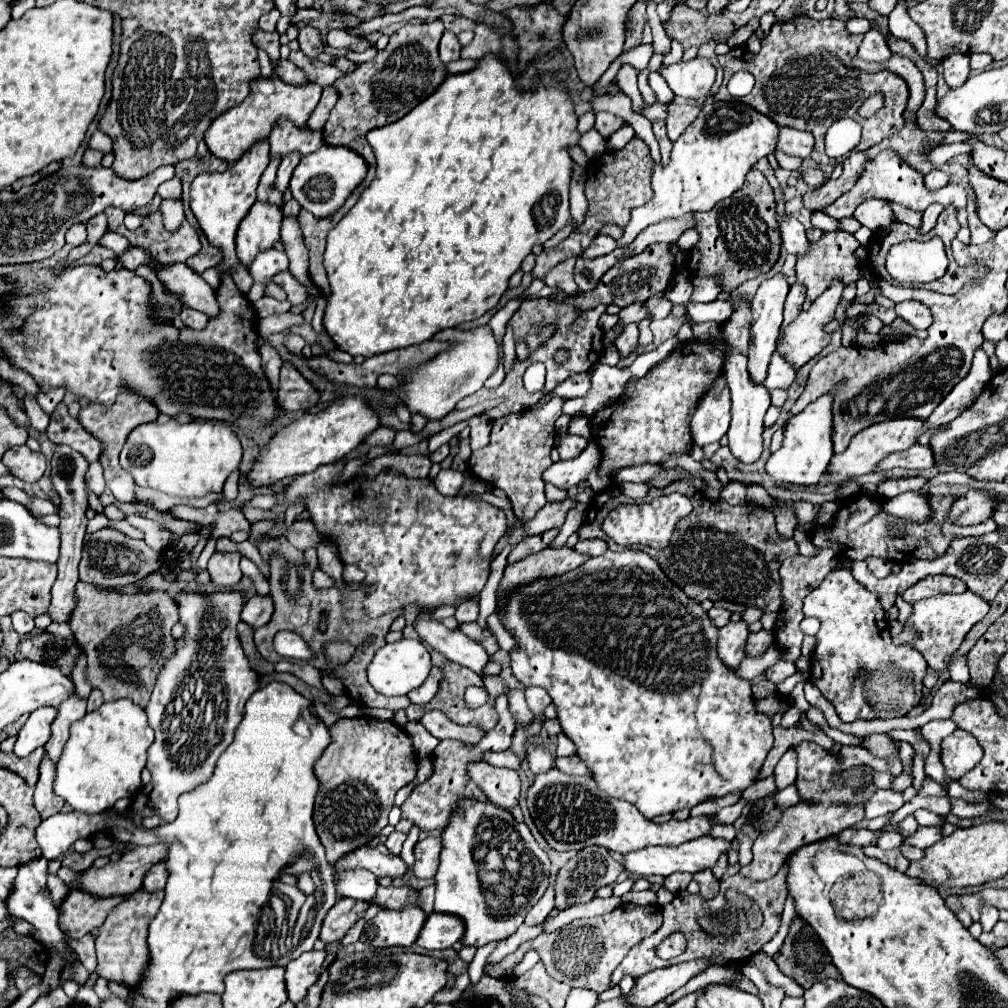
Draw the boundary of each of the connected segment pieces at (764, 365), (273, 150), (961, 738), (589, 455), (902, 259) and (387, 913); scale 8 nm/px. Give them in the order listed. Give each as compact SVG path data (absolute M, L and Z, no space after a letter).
M776 274L760 284L760 288L752 300L754 322L752 322L752 340L750 340L752 344L750 344L750 352L748 352L748 370L756 384L760 384L766 378L770 354L774 352L774 346L778 340L778 332L780 332L780 324L782 324L782 310L784 310L784 300L788 296L788 290L790 290L788 278L784 274Z
M280 120L274 126L268 142L270 142L270 158L274 156L284 158L290 152L300 152L300 156L306 156L324 144L322 132L298 130L292 122L286 120Z
M956 728L942 742L942 764L946 768L946 774L954 780L970 772L970 768L974 768L978 760L982 760L982 756L982 746L966 730Z
M588 442L588 448L582 450L580 456L574 460L558 460L554 462L546 472L544 480L552 482L558 488L572 488L578 486L582 480L588 478L588 474L598 466L600 462L600 450L594 442Z
M938 238L928 242L902 242L890 248L886 258L888 274L906 286L934 282L944 276L948 258Z
M408 906L404 910L380 910L372 920L364 924L360 942L374 948L402 946L410 948L418 940L418 932L426 922L426 912L422 908Z

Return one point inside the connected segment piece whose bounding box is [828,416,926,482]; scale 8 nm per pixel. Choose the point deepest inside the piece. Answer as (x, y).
(872, 444)

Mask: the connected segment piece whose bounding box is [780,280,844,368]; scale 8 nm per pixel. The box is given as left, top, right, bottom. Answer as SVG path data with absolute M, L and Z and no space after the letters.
M832 280L830 288L812 302L810 310L808 310L808 312L802 312L790 326L784 328L784 338L782 338L780 352L782 352L782 356L784 356L786 360L790 360L790 362L794 364L794 368L800 368L802 364L806 364L810 358L814 358L816 354L820 354L820 352L828 346L832 334L824 332L824 326L826 326L830 320L834 320L836 306L838 306L840 300L842 300L842 290L844 290L842 282L840 282L840 280Z

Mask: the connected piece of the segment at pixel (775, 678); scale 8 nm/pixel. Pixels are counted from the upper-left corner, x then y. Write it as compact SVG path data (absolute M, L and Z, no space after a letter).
M780 660L778 664L774 664L774 666L770 666L766 670L766 678L778 684L778 682L786 680L788 676L792 676L794 672L796 672L796 666L794 664L786 664L786 660Z

